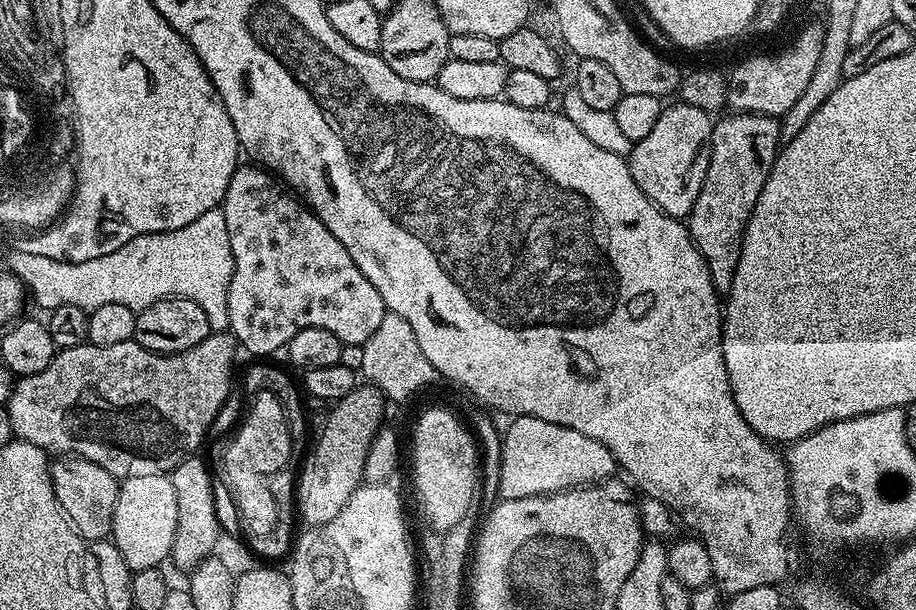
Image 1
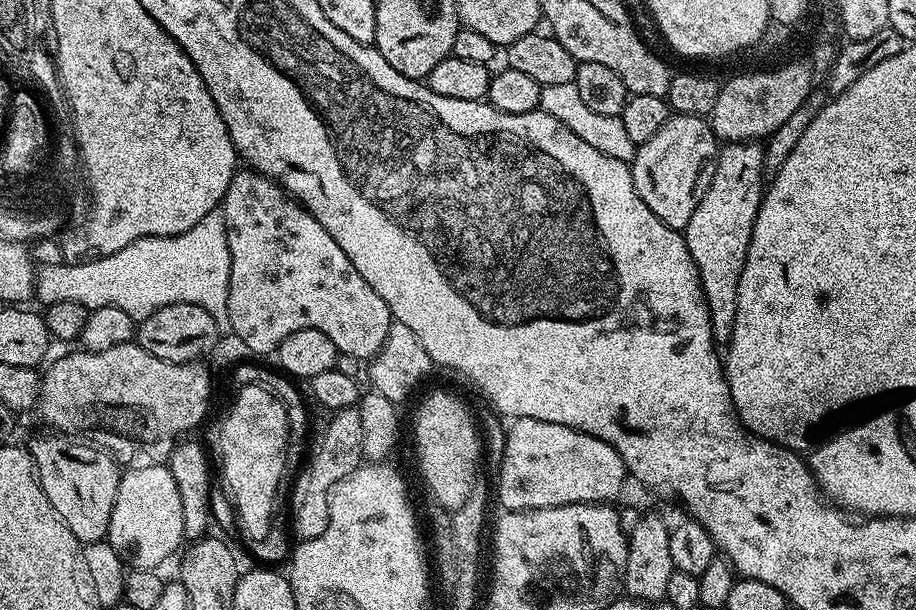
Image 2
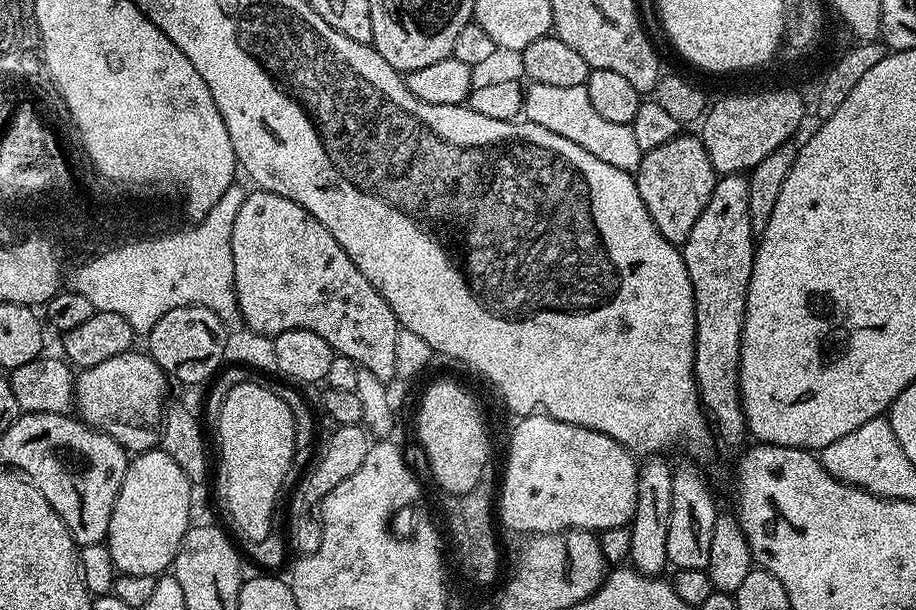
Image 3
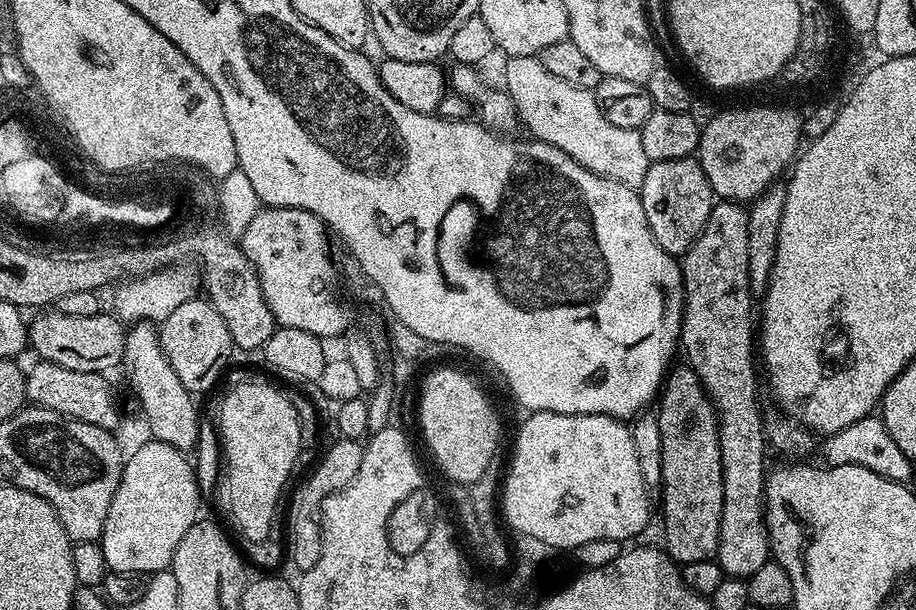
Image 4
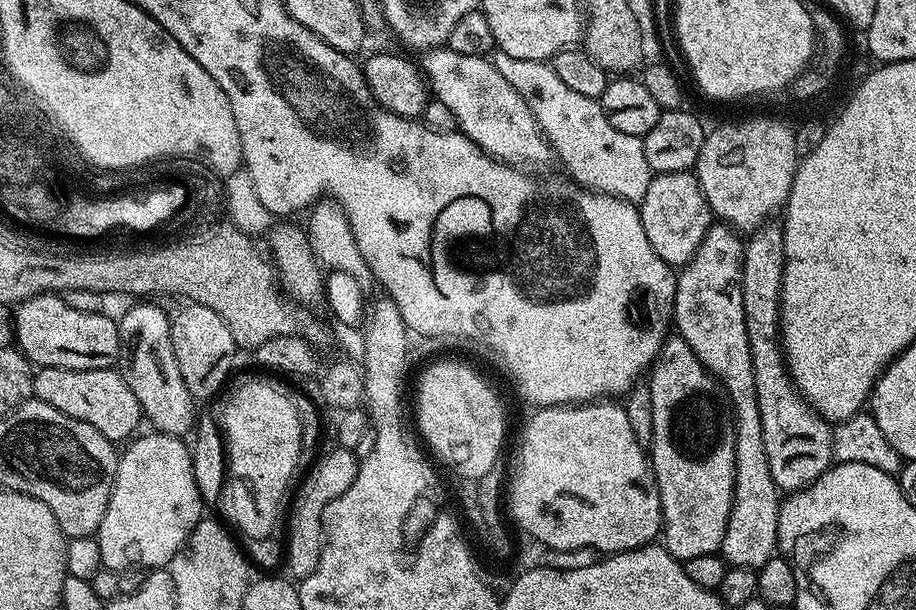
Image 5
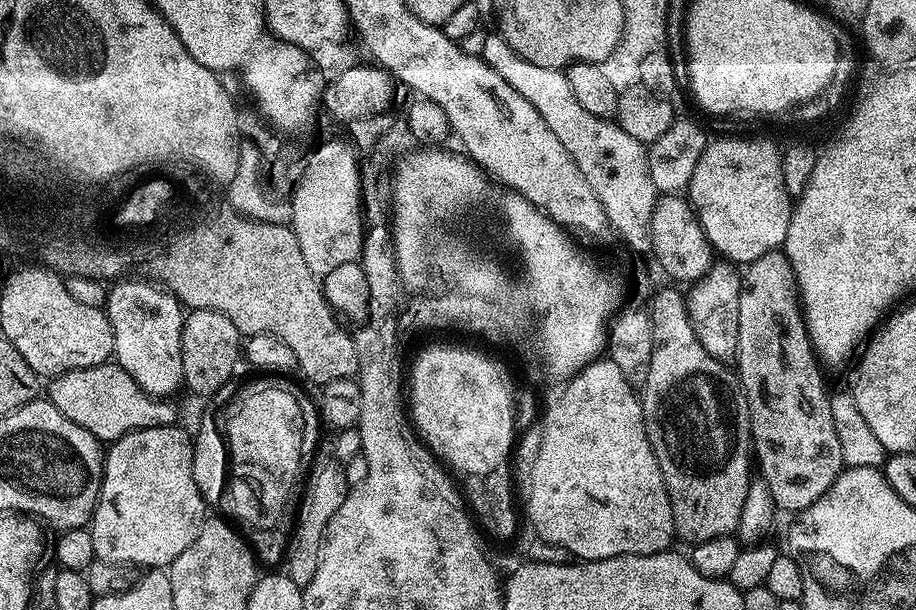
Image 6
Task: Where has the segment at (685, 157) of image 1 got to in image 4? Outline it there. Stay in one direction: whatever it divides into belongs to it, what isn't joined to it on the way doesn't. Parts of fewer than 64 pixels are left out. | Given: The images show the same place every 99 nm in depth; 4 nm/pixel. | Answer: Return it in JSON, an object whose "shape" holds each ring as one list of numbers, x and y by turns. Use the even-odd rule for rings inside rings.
{"shape":[[687,156,649,163,646,178,642,178,638,191,642,198,642,210,646,210,646,222,658,246,674,257,683,257,706,226,706,218,710,218,714,203,712,187,699,159]]}

